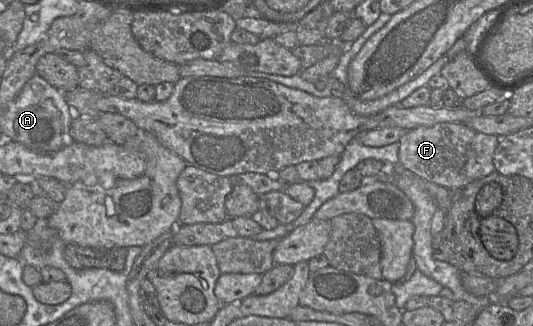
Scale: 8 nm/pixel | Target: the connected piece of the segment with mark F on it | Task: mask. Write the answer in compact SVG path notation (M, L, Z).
M443 122L406 130L399 139L399 164L426 181L458 192L495 171L493 156L500 138L478 132L464 123Z

